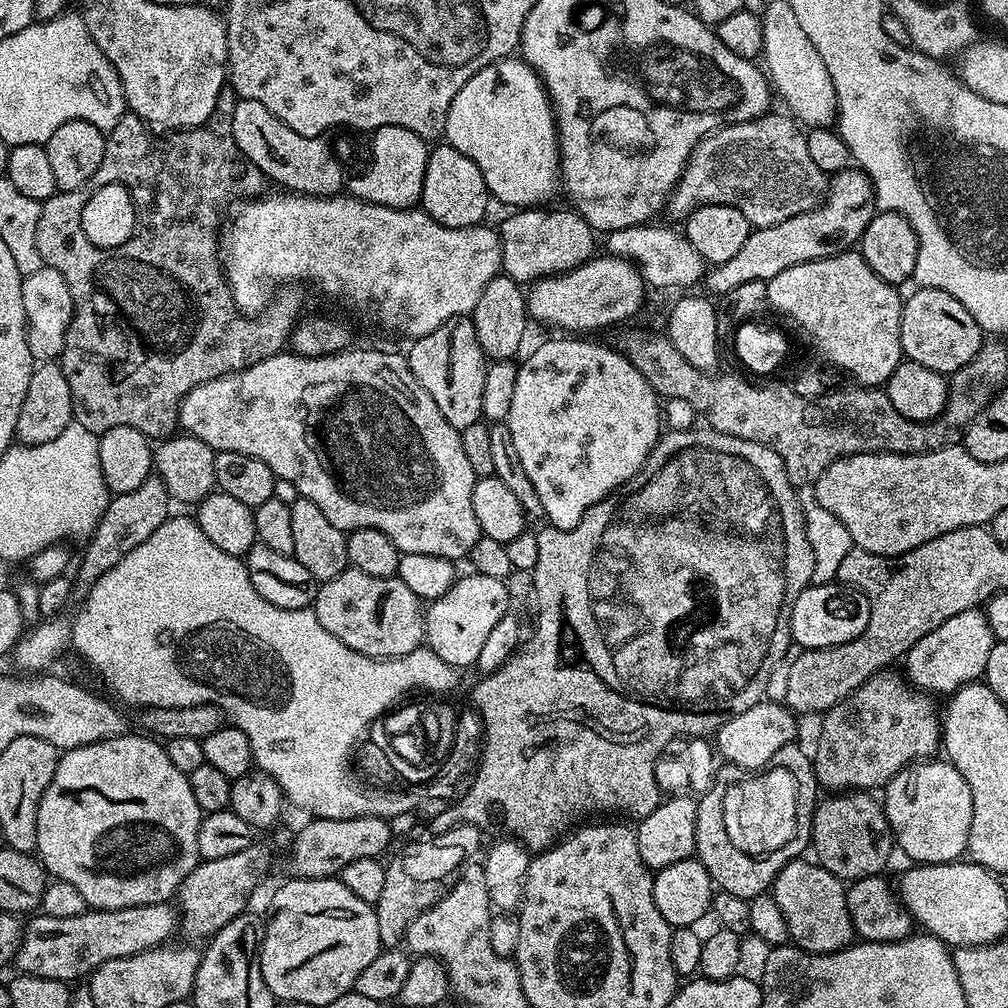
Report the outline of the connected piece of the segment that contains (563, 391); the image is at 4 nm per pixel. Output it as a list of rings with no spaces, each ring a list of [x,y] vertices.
[[[564,338],[568,340],[548,340],[540,344],[524,361],[518,364],[518,383],[514,385],[514,398],[510,405],[510,414],[506,421],[506,427],[513,439],[514,450],[517,451],[518,459],[526,470],[530,482],[534,484],[535,493],[542,502],[542,510],[547,523],[553,528],[570,530],[582,522],[582,514],[590,510],[602,498],[606,498],[612,492],[623,489],[626,481],[639,476],[646,458],[654,450],[654,446],[662,435],[662,404],[656,395],[656,391],[646,382],[646,378],[639,372],[621,352],[615,347],[604,344],[595,344],[592,338]]]

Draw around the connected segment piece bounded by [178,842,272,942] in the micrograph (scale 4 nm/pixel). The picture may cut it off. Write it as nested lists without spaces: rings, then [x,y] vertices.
[[[254,842],[246,850],[242,850],[238,854],[230,854],[227,858],[214,858],[213,860],[201,860],[197,864],[196,869],[192,871],[182,882],[178,893],[178,924],[184,932],[189,936],[189,941],[200,942],[205,938],[211,938],[216,935],[218,930],[222,930],[222,926],[226,926],[235,918],[245,911],[244,908],[248,904],[248,899],[252,896],[252,891],[256,888],[256,883],[260,880],[260,872],[264,872],[268,868],[268,863],[272,860],[272,852],[266,845],[260,842]]]

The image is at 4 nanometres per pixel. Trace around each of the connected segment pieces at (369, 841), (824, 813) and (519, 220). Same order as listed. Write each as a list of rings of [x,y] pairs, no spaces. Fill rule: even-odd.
[[[353,815],[352,818],[341,816],[338,819],[310,820],[297,834],[292,846],[292,864],[301,879],[329,879],[339,875],[352,861],[358,858],[381,857],[393,832],[389,821],[378,817]]]
[[[844,790],[839,794],[828,794],[828,796],[819,801],[814,814],[812,823],[812,842],[811,851],[816,851],[814,855],[815,863],[822,865],[830,874],[834,874],[839,880],[851,882],[879,876],[885,870],[884,867],[892,860],[892,848],[894,852],[894,837],[892,828],[888,825],[888,819],[884,813],[881,801],[876,800],[875,795],[869,794],[864,790]]]
[[[540,206],[516,210],[511,213],[513,216],[506,217],[498,224],[503,275],[515,280],[521,286],[542,280],[546,276],[559,276],[561,272],[569,272],[571,268],[593,259],[597,251],[595,250],[597,233],[580,217],[579,212],[544,211],[548,210]]]

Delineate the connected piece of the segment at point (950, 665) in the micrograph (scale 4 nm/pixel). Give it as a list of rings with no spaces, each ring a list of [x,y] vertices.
[[[979,607],[964,610],[948,618],[930,634],[924,635],[904,655],[905,679],[919,691],[929,694],[951,694],[966,684],[975,683],[984,675],[990,650],[996,643],[989,620]]]

